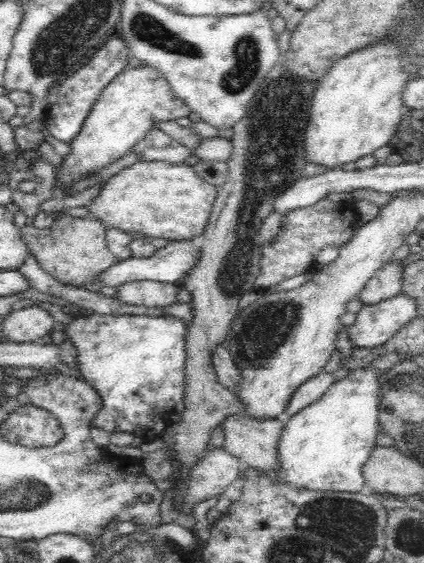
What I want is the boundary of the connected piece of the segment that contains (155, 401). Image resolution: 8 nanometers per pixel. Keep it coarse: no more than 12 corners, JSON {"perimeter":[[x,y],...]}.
{"perimeter":[[102,315],[62,329],[102,400],[92,427],[161,438],[186,394],[187,326]]}

